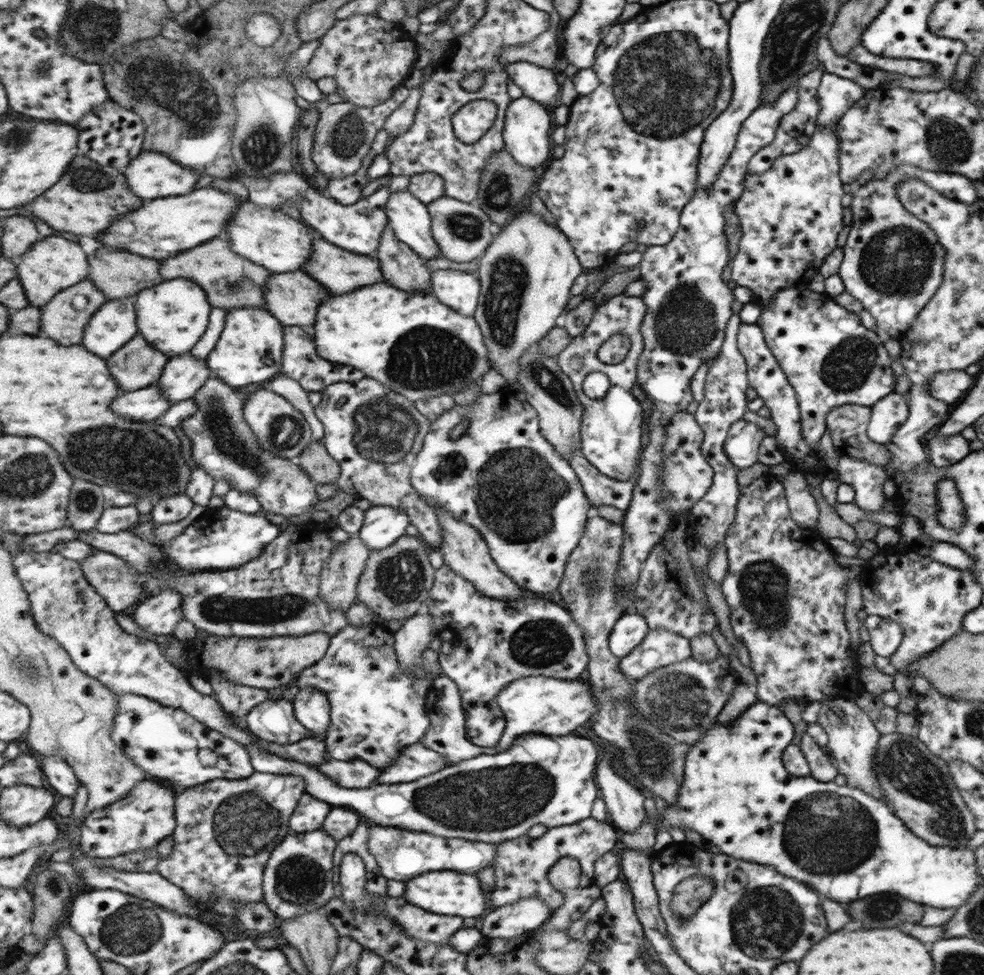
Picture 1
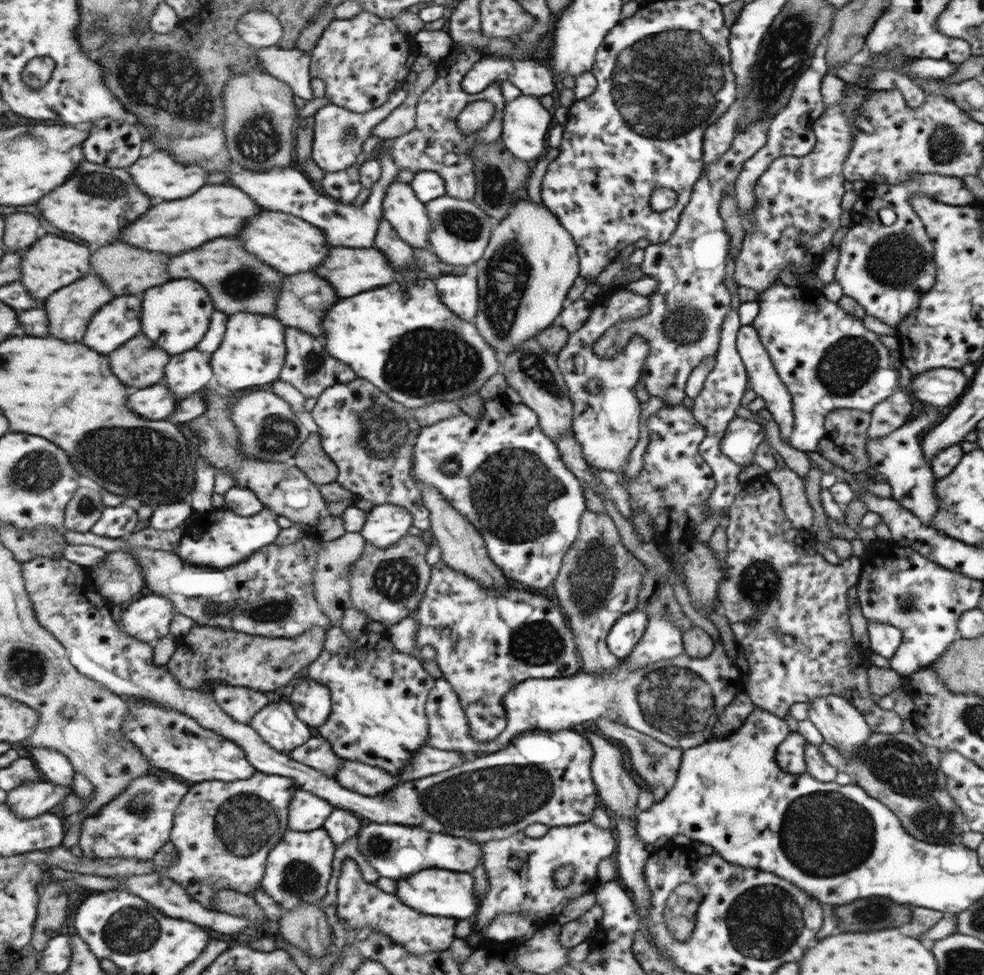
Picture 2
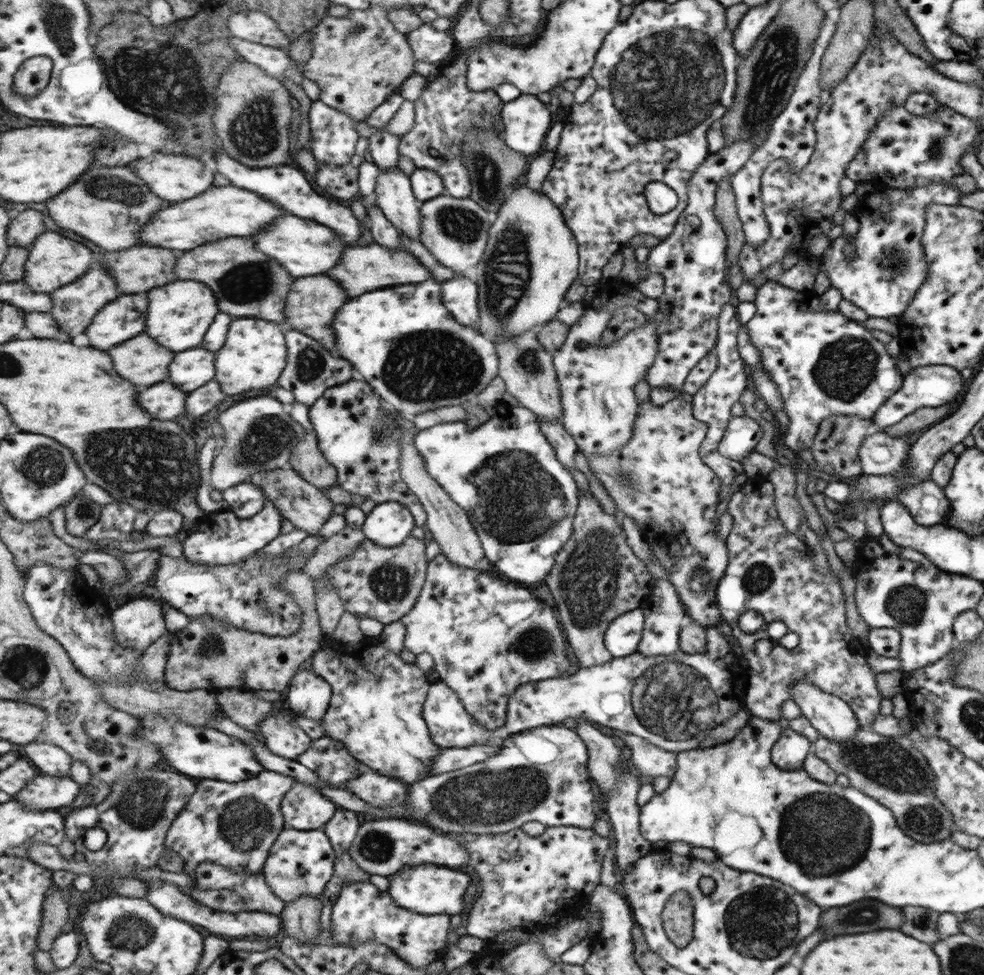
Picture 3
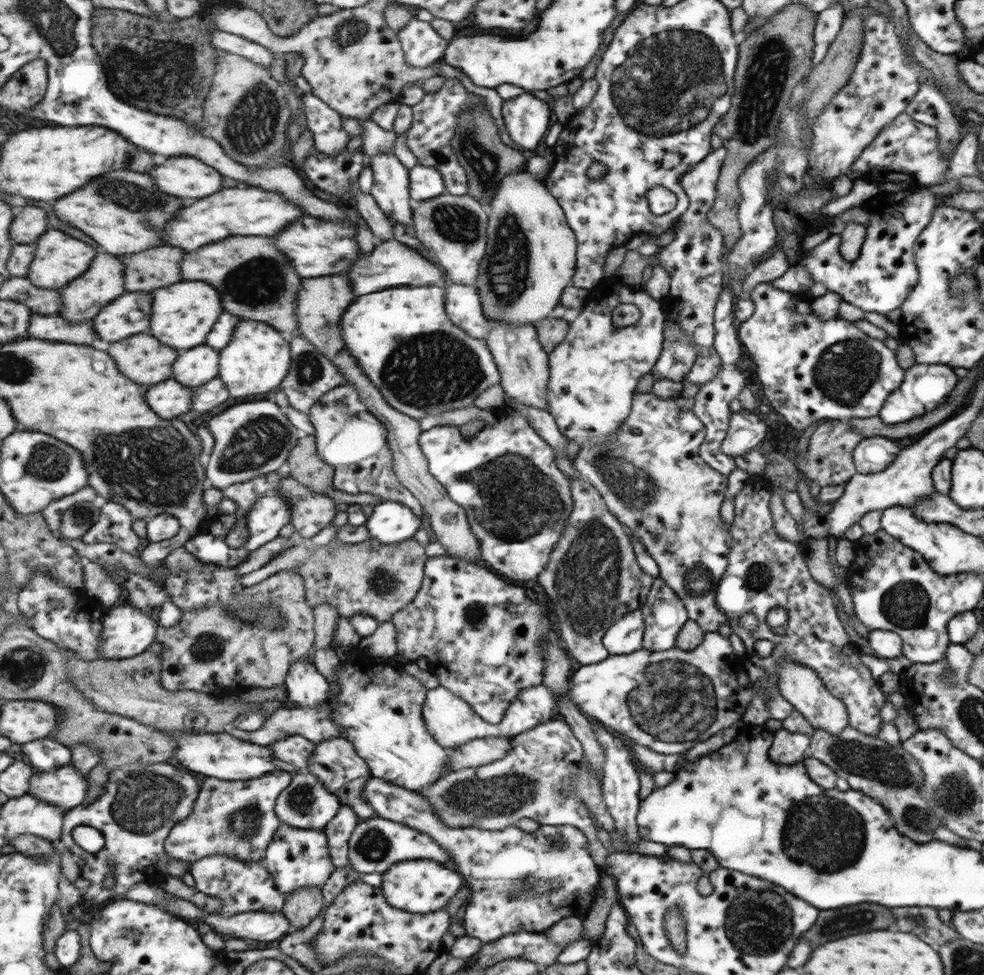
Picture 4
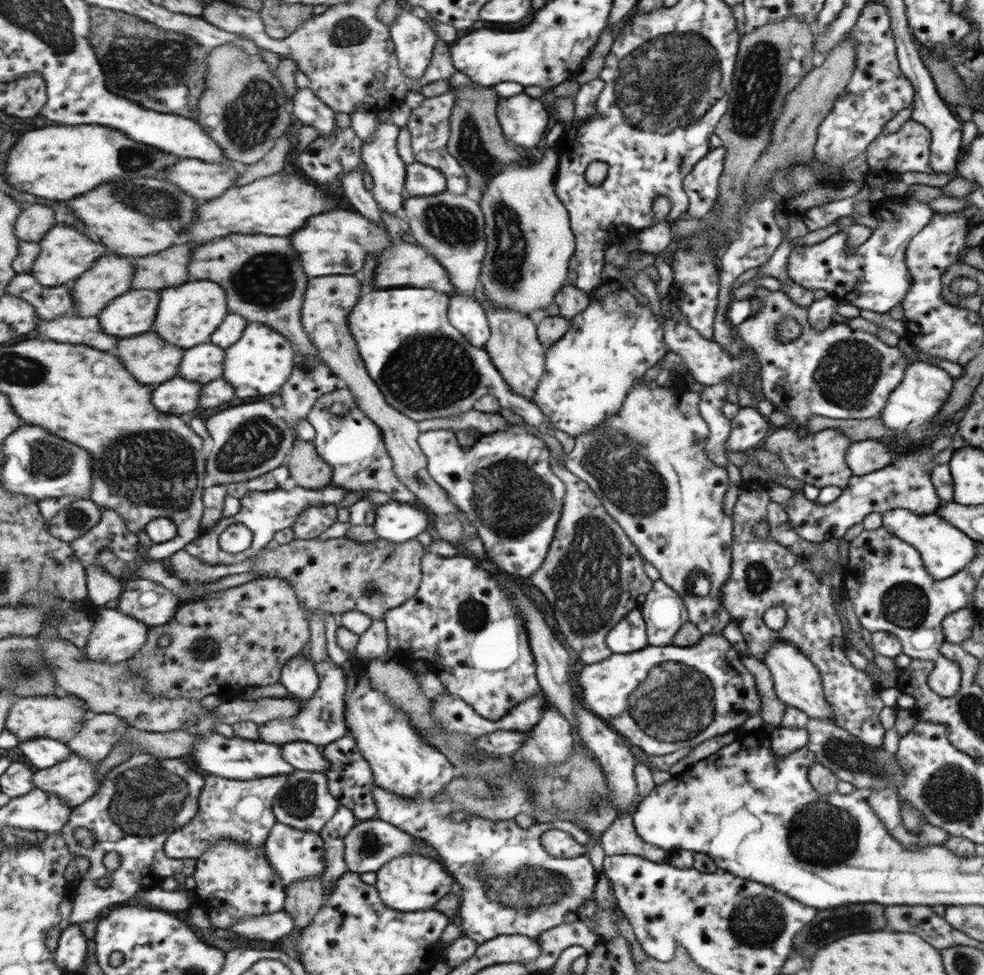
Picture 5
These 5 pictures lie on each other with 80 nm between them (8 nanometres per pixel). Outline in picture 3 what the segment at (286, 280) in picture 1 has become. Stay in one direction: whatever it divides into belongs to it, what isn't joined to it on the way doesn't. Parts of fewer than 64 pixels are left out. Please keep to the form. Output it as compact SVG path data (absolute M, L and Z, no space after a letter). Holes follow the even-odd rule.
M307 276L295 280L297 282L289 291L286 305L286 321L290 322L291 330L298 329L299 332L319 340L325 348L331 348L331 352L337 352L333 320L339 308L345 306L349 300L347 292L343 292L343 286L329 276Z

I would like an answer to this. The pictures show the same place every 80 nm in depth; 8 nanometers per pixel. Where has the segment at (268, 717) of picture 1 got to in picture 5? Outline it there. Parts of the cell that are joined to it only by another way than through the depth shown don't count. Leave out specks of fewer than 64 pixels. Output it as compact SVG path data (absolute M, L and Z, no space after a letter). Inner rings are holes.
M293 740L281 748L283 758L296 770L325 773L330 768L327 758L323 756L323 747L321 746L305 740Z

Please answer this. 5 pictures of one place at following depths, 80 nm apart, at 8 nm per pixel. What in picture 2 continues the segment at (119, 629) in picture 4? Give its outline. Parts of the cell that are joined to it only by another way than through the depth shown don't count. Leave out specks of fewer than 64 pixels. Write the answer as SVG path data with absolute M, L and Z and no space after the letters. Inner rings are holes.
M160 594L143 596L122 608L120 624L127 634L141 642L156 642L171 634L171 623L177 614L170 598Z

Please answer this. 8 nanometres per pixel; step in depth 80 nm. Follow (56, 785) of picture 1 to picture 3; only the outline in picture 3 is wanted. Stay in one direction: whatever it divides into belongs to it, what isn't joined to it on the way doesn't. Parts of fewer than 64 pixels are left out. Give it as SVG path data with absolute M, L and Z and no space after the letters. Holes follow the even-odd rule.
M35 740L24 748L27 757L39 768L41 774L69 775L72 770L73 760L65 750L55 744L45 744L45 741Z

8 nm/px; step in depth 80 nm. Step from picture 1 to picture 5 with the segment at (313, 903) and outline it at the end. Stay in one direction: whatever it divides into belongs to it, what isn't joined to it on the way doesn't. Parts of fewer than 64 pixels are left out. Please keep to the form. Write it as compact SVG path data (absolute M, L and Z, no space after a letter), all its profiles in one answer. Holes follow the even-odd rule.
M279 822L270 832L270 838L266 840L265 844L267 858L287 887L309 877L323 880L324 872L327 870L324 846L325 841L320 833L299 830Z

